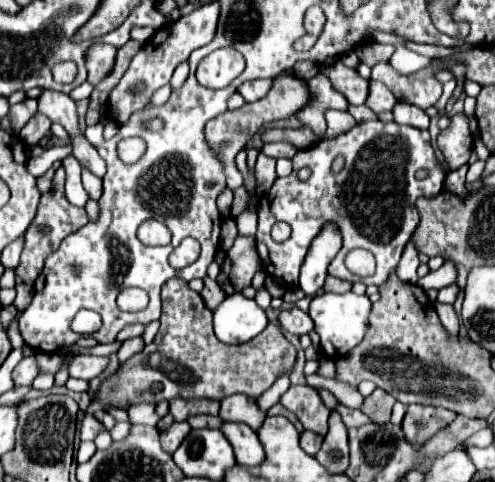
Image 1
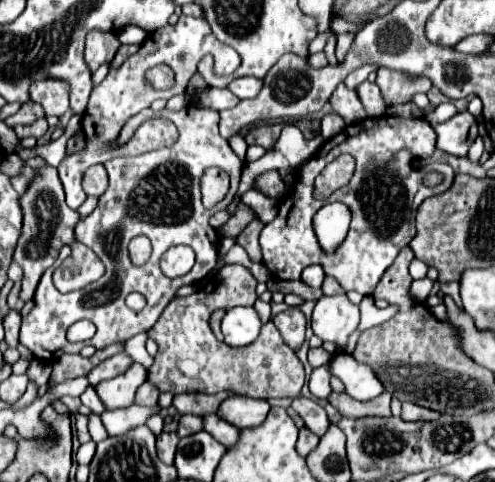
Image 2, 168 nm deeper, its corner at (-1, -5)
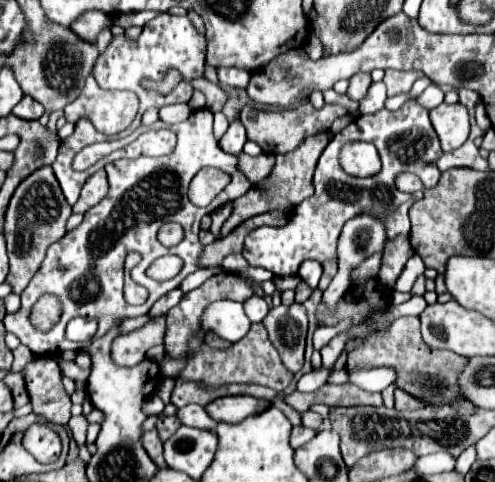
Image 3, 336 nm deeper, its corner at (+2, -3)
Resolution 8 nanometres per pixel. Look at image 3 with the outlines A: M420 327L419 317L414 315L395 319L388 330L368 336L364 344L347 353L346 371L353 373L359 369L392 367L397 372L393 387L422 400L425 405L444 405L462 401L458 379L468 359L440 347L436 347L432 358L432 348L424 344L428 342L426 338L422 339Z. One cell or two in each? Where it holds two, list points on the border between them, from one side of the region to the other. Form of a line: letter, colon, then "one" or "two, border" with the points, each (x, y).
A: one

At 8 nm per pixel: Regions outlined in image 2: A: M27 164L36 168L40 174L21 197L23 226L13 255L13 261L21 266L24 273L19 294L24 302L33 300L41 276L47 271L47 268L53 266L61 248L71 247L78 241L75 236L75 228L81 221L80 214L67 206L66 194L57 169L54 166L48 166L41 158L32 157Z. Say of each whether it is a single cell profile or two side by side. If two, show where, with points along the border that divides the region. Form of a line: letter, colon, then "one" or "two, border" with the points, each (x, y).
A: one

